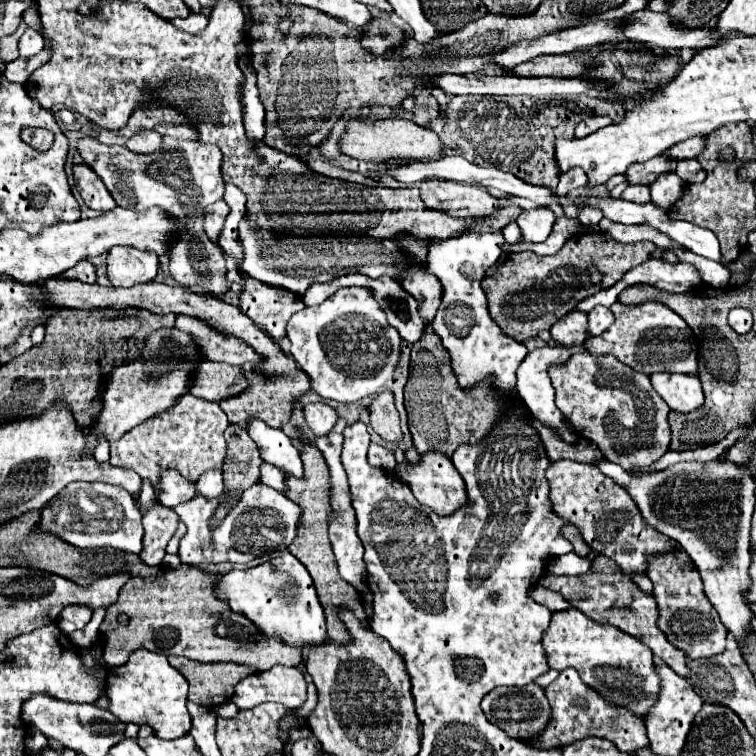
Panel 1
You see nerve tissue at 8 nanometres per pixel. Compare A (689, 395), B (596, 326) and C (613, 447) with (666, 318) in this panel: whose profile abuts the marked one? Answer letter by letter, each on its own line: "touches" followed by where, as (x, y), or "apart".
A: touches (673, 372)
B: touches (609, 326)
C: touches (618, 360)

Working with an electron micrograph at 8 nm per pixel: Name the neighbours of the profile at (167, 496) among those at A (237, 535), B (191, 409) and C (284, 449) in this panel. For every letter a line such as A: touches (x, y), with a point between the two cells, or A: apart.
A: touches (183, 502)
B: touches (177, 473)
C: apart

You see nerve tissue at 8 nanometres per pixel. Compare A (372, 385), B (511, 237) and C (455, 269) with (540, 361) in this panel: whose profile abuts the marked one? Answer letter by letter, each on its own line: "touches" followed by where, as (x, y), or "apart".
A: apart
B: apart
C: touches (515, 373)

